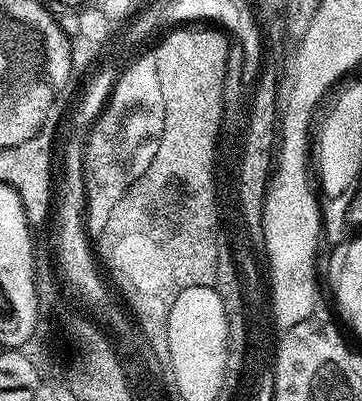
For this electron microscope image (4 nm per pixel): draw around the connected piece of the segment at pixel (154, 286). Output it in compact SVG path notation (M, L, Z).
M166 32L161 37L165 45L156 56L157 83L165 97L165 113L161 127L165 131L163 143L155 145L153 157L147 167L135 175L125 187L115 203L115 209L108 218L107 227L100 227L103 239L95 239L95 253L100 264L109 268L113 281L117 284L120 296L136 306L137 313L144 321L146 332L153 340L157 357L168 361L165 353L165 333L163 323L169 323L165 311L171 307L149 305L145 299L147 291L178 291L182 286L213 281L213 263L219 260L214 246L214 207L212 185L209 184L209 160L212 153L213 136L222 132L221 101L225 95L225 68L229 62L230 38L221 40L218 33L178 33L177 36Z

